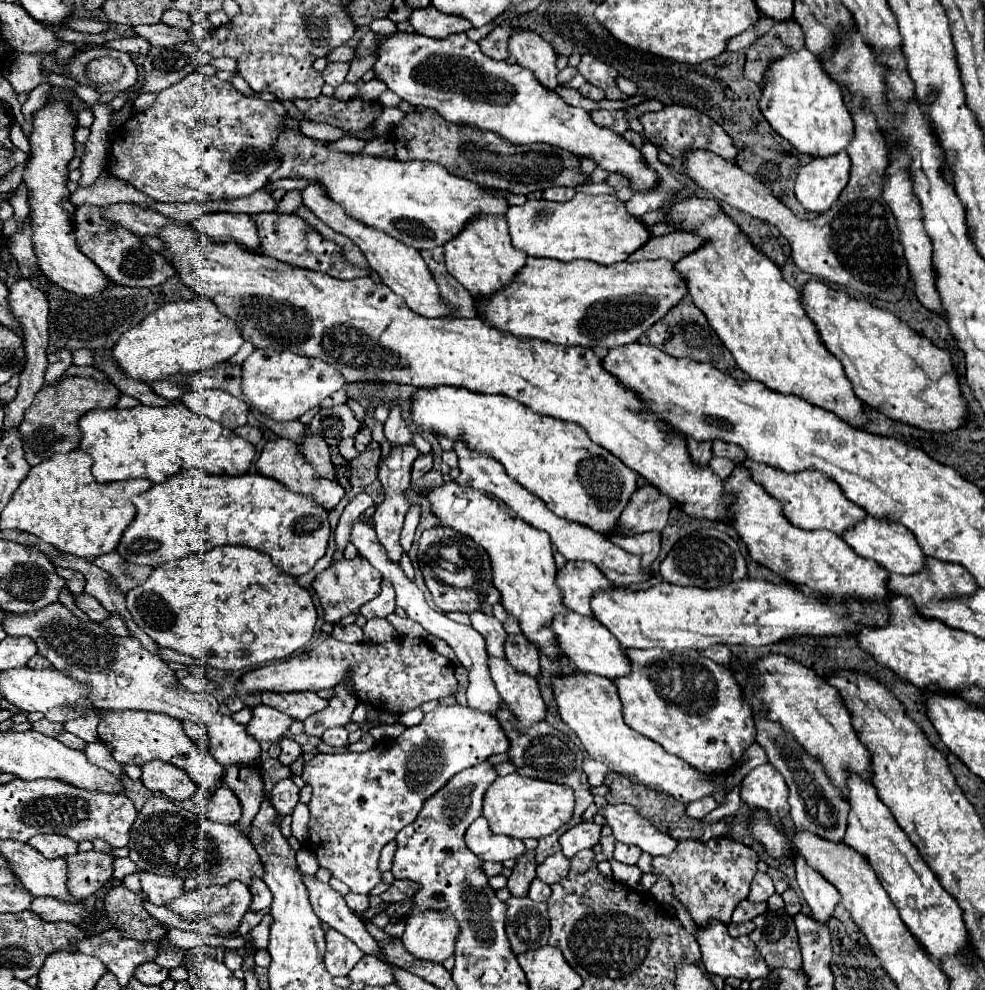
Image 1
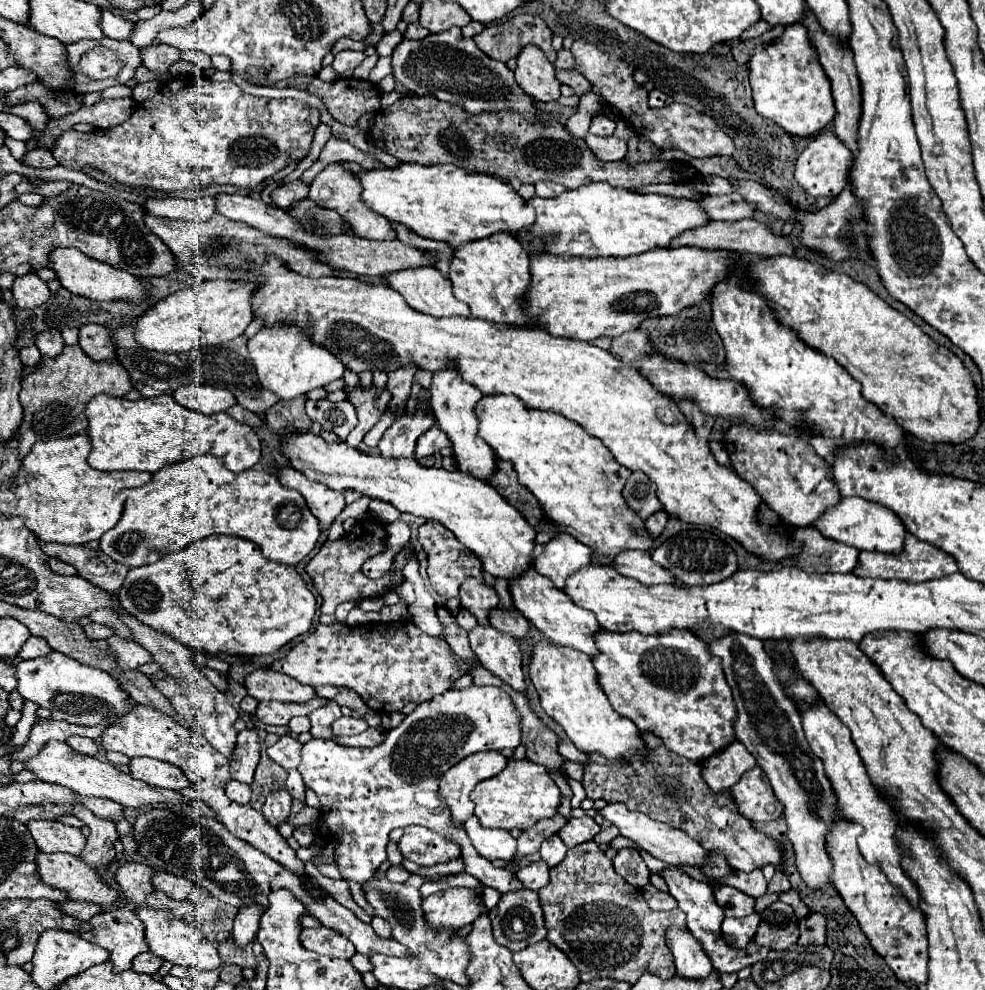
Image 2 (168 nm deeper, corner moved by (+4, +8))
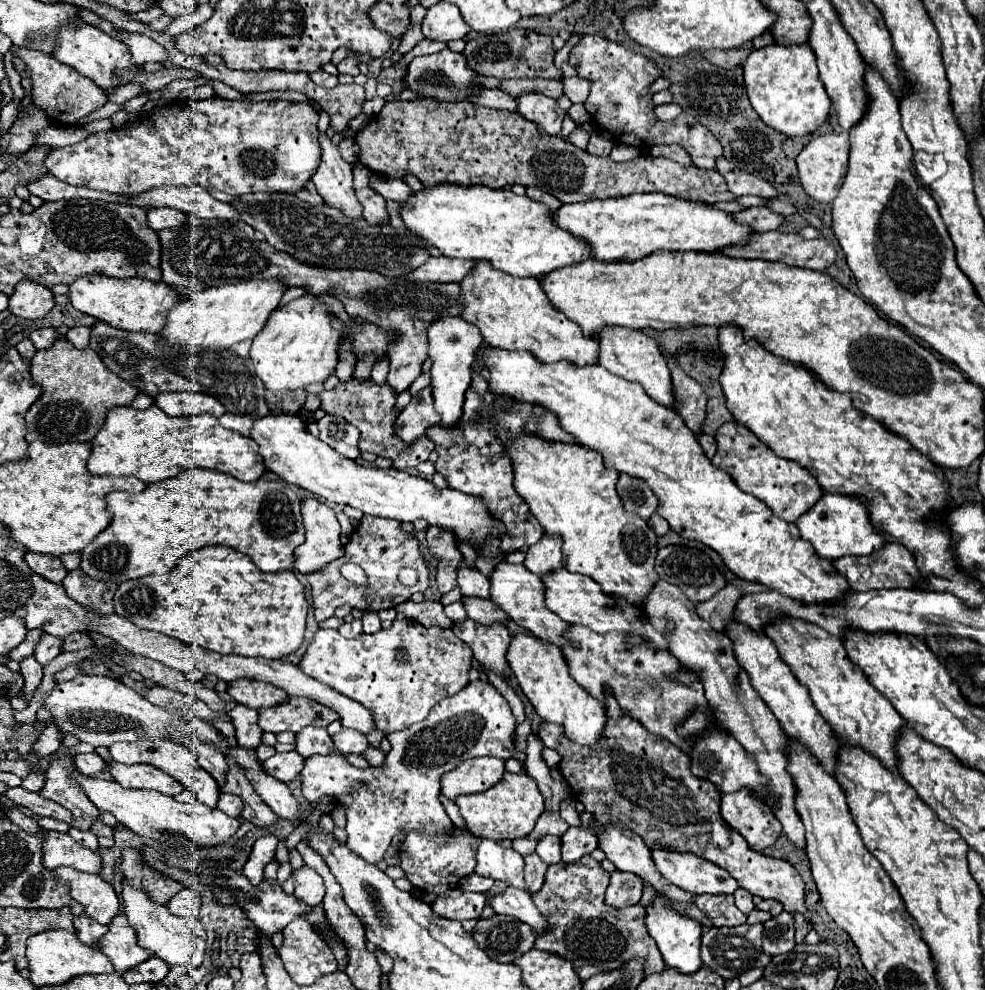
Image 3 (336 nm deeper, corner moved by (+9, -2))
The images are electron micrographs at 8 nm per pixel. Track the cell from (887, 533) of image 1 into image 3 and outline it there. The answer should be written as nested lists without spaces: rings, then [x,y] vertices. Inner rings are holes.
[[[826,494],[796,522],[800,536],[808,540],[818,556],[836,560],[842,556],[868,556],[884,546],[884,536],[874,528],[868,518],[868,510],[854,498],[842,494]]]

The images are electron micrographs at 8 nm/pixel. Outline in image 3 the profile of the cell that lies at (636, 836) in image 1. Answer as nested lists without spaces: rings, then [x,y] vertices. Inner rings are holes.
[[[652,852],[654,864],[664,878],[692,894],[734,894],[738,882],[720,866],[692,852]]]

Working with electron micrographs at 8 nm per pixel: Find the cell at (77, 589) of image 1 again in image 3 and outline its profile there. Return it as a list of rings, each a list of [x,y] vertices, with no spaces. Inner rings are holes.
[[[26,552],[26,564],[36,572],[40,574],[42,578],[50,580],[50,582],[56,582],[60,584],[64,580],[64,576],[68,574],[64,564],[60,562],[60,558],[54,558],[54,556],[44,556],[44,554],[36,554],[36,552]]]

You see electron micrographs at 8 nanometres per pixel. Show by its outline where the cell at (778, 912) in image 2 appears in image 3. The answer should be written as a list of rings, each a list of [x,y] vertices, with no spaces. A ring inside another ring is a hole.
[[[782,912],[764,924],[764,952],[770,956],[786,954],[796,946],[794,942],[794,916]]]

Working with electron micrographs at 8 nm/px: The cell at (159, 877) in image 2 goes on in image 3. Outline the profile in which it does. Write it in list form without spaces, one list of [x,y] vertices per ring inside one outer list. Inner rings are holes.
[[[182,888],[176,896],[170,898],[168,908],[172,914],[180,916],[180,918],[192,918],[200,914],[202,908],[202,898],[200,892],[196,892],[194,888]]]

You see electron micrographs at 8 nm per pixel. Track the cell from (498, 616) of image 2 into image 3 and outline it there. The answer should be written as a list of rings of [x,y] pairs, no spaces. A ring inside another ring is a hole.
[[[466,596],[462,598],[464,610],[468,618],[480,622],[480,624],[492,624],[492,622],[508,622],[508,616],[492,602],[492,600],[480,600],[476,596]]]

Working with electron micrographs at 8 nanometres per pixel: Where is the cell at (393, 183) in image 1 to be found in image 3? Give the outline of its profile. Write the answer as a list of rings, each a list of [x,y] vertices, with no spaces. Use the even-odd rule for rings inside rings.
[[[440,184],[434,188],[424,188],[422,192],[416,192],[412,198],[408,198],[408,202],[400,204],[400,214],[404,224],[408,224],[412,232],[428,240],[428,244],[436,246],[444,256],[488,260],[492,268],[510,276],[536,278],[570,264],[580,264],[592,256],[588,242],[562,230],[552,220],[552,210],[546,204],[540,204],[528,196],[516,196],[512,190],[490,190],[484,186],[464,188],[456,184]]]

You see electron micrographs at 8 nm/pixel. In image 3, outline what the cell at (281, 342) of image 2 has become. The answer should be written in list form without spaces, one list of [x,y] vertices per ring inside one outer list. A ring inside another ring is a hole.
[[[304,294],[278,308],[268,318],[262,332],[252,340],[250,358],[268,390],[296,390],[314,382],[324,382],[334,372],[340,340],[342,330],[332,326],[332,312],[328,306],[312,294]]]

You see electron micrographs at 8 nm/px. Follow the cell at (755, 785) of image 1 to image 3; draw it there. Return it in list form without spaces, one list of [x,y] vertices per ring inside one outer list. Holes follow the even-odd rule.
[[[746,788],[734,794],[724,794],[720,814],[722,820],[732,830],[740,832],[756,852],[770,848],[782,834],[782,824],[772,814],[770,806]]]

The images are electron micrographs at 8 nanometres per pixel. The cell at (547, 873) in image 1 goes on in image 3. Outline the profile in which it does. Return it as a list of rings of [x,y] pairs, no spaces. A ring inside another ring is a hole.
[[[542,836],[540,838],[540,844],[536,846],[536,854],[546,864],[560,862],[560,838],[558,836]]]

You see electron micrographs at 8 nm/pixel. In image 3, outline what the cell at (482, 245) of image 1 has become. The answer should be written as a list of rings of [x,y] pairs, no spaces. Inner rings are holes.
[[[476,262],[476,272],[470,272],[462,282],[466,308],[462,318],[476,324],[488,346],[504,350],[532,352],[542,364],[568,360],[574,366],[598,364],[598,338],[584,336],[580,326],[554,310],[548,296],[536,278],[516,278],[494,270],[488,262]]]

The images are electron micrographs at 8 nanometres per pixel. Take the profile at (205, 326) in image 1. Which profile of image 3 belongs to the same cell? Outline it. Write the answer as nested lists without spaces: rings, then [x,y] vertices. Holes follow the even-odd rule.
[[[244,280],[206,288],[168,312],[168,322],[160,336],[170,344],[188,344],[196,348],[228,348],[236,342],[252,340],[264,328],[268,316],[278,308],[286,290],[288,286],[282,280]]]

